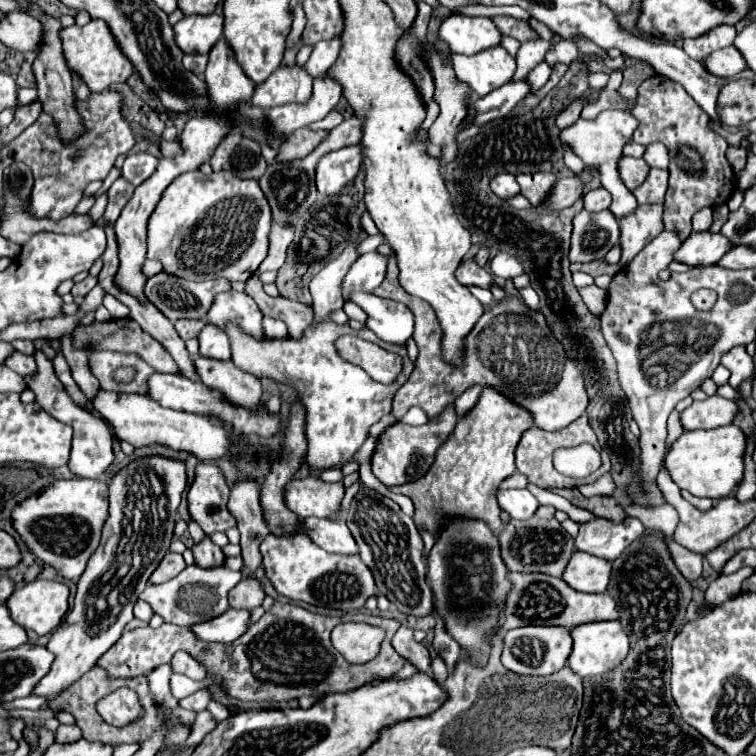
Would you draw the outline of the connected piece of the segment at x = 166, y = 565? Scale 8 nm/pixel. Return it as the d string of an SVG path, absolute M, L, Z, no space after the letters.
M169 552L169 554L165 554L165 558L163 558L161 564L157 566L157 570L151 574L149 582L151 582L151 584L163 584L163 582L175 578L183 568L185 568L183 556Z

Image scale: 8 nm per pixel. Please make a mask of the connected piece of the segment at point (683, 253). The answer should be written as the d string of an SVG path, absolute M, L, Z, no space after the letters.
M693 232L685 244L675 252L675 260L687 266L709 266L717 264L723 254L727 254L733 244L723 234L713 232Z

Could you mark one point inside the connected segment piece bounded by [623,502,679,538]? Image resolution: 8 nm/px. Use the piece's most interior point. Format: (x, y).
(665, 517)

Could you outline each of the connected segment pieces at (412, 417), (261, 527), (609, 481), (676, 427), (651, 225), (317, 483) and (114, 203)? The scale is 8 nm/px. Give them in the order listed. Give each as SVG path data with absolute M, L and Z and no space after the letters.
M413 406L400 421L412 426L419 426L425 424L428 418L421 408Z
M237 482L231 488L229 496L229 512L237 520L237 530L241 534L241 558L243 558L243 572L249 576L261 564L259 544L269 534L269 526L263 516L259 488L255 482Z
M607 472L607 476L599 478L597 482L579 486L579 492L581 492L585 498L591 498L591 496L613 496L613 494L615 494L615 488L617 488L617 486L615 486L611 474Z
M673 410L667 420L668 435L666 439L666 450L668 451L671 445L683 434L684 429L679 421L679 413Z
M641 204L631 214L619 220L621 226L621 248L625 250L621 256L621 266L629 264L633 256L649 244L657 232L663 230L663 206L661 204Z
M309 476L303 480L291 480L289 488L285 488L285 504L299 518L327 518L339 510L343 494L343 482L327 484L317 476Z
M119 176L113 184L111 184L111 188L107 190L107 198L109 198L109 204L107 204L107 210L105 210L105 214L97 220L97 224L101 226L105 220L117 220L117 216L119 216L119 212L121 212L121 208L123 208L123 204L129 200L129 196L133 194L133 186L123 178L123 176Z

